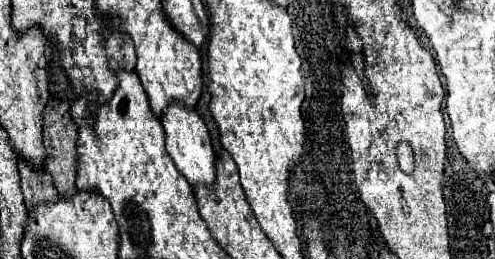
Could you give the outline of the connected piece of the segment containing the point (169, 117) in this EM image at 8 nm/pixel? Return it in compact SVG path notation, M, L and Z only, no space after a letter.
M170 105L166 113L160 119L164 131L166 131L166 149L176 165L176 169L186 177L186 181L192 187L204 185L204 187L214 187L216 185L216 155L210 143L208 129L204 121L200 119L196 109L184 109L182 105Z

